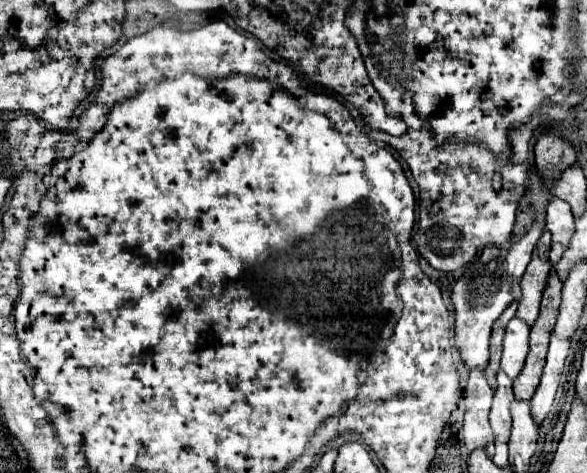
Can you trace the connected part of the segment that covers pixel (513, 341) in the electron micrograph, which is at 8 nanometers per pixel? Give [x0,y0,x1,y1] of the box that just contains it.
[501,317,529,379]

